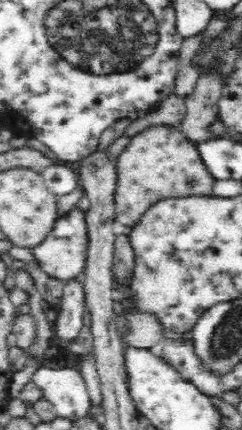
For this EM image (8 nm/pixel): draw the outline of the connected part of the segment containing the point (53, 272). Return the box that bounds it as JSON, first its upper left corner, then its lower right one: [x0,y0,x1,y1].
[31,208,87,281]

